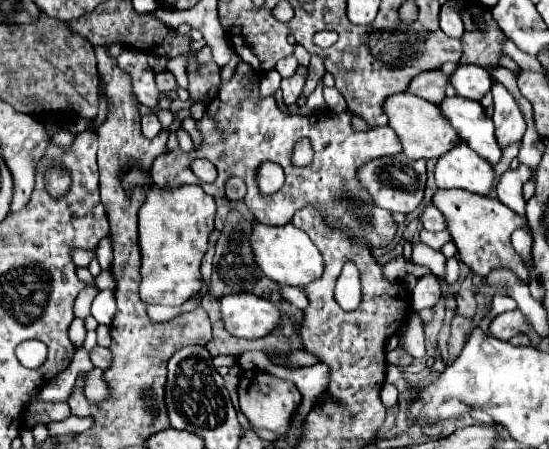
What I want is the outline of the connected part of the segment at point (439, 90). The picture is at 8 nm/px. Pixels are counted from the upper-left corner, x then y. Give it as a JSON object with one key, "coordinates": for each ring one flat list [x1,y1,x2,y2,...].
{"coordinates":[[439,70,421,72,409,82,407,92,421,96,433,104,439,104,445,98,445,82,447,82,447,76,443,76]]}

